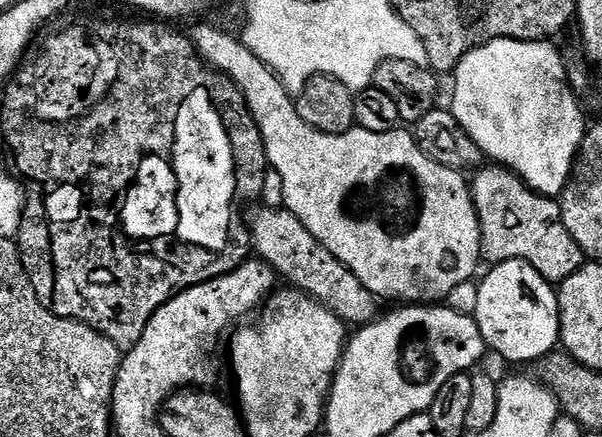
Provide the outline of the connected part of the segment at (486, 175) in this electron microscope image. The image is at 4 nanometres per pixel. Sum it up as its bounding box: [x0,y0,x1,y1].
[469,164,585,284]

